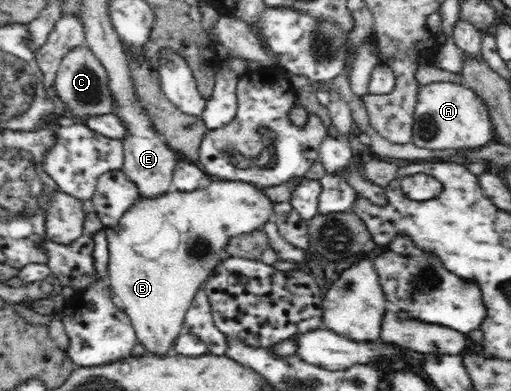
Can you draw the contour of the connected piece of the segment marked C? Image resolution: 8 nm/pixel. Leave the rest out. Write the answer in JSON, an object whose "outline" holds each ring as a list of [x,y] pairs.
{"outline":[[[77,46],[66,53],[59,64],[53,84],[54,93],[64,102],[67,116],[75,117],[77,124],[83,124],[83,118],[90,114],[113,113],[113,96],[109,89],[107,70],[92,50]]]}

